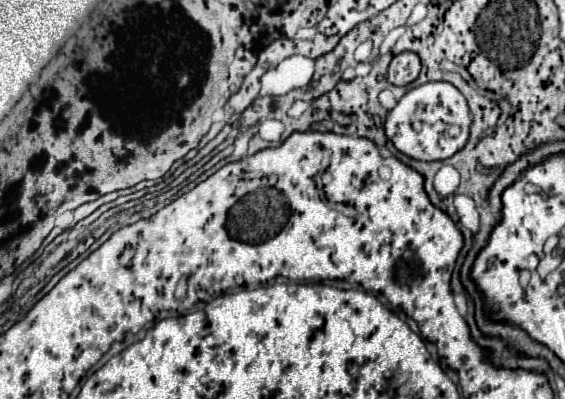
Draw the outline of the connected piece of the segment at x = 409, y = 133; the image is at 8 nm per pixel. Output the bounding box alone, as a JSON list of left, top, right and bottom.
[386,82,472,161]

